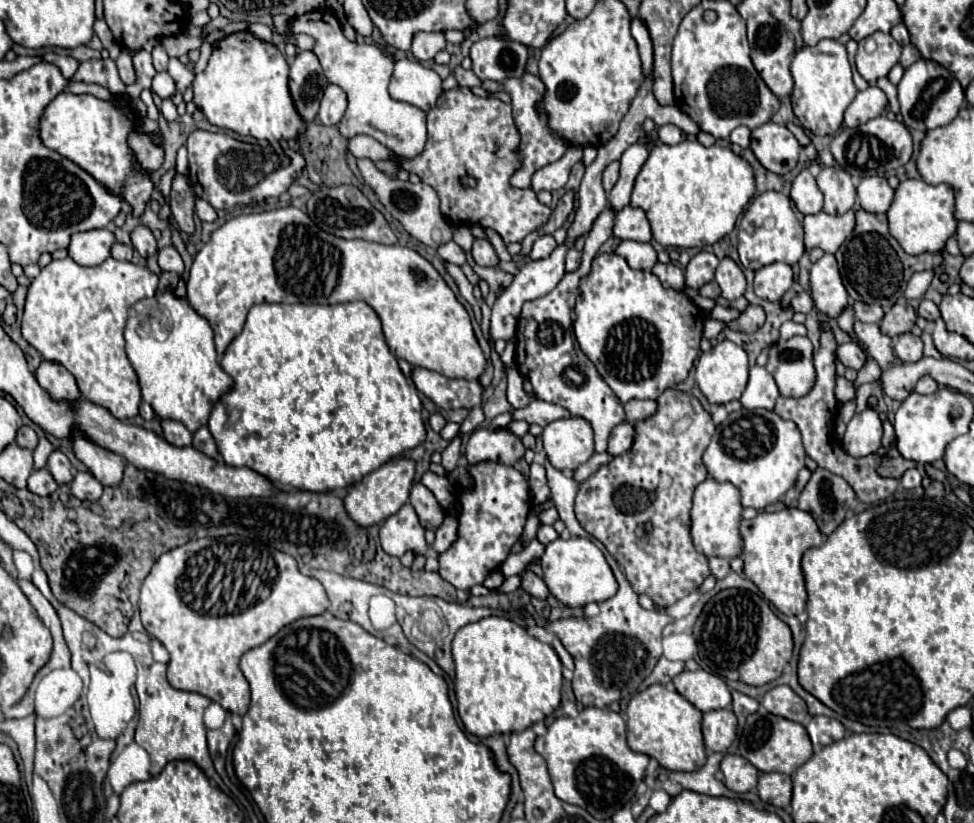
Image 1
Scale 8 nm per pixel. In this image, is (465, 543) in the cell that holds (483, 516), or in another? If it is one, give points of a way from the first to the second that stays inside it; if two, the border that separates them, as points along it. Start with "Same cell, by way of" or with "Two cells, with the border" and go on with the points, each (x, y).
Same cell, by way of (478, 547), (469, 555)

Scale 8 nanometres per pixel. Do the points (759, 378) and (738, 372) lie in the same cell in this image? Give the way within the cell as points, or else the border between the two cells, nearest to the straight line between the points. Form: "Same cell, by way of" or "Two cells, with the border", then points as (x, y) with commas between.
Two cells, with the border (739, 400), (742, 397), (742, 394), (744, 393), (744, 390), (746, 389), (749, 380), (749, 367)

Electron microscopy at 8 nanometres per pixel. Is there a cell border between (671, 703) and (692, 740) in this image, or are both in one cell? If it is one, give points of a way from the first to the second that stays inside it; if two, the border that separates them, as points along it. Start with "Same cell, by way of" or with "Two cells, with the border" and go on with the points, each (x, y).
Same cell, by way of (674, 724)

